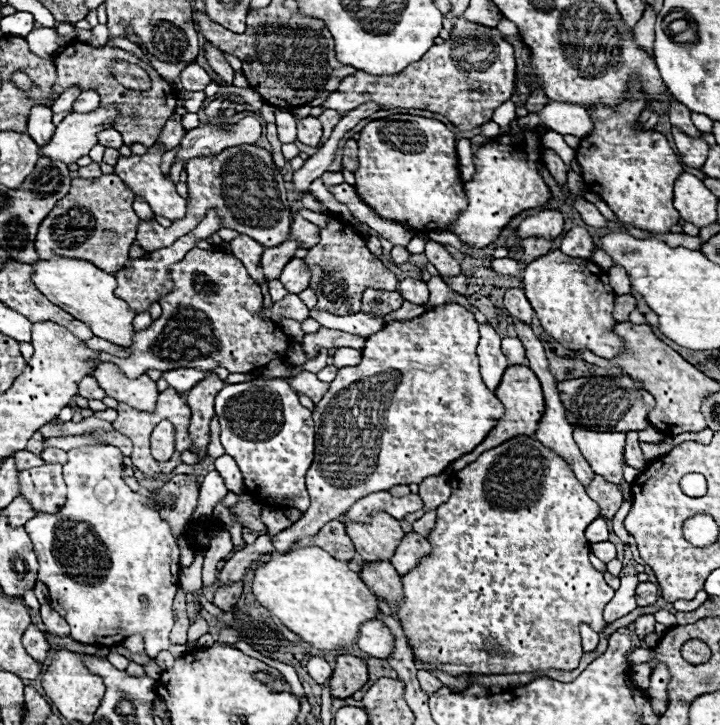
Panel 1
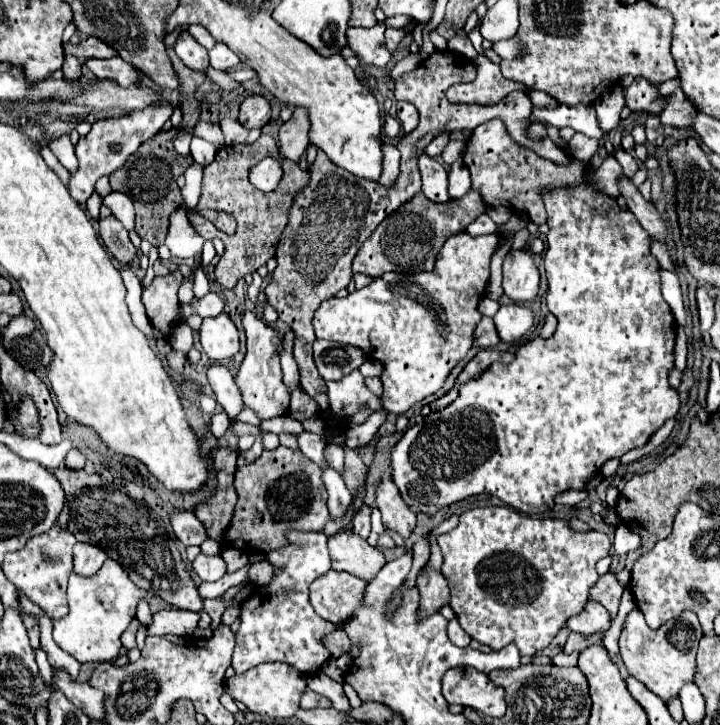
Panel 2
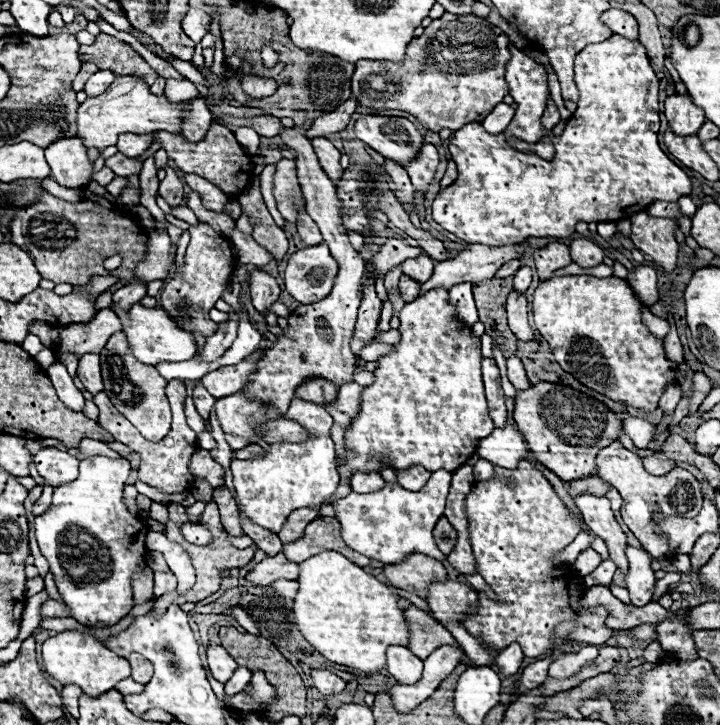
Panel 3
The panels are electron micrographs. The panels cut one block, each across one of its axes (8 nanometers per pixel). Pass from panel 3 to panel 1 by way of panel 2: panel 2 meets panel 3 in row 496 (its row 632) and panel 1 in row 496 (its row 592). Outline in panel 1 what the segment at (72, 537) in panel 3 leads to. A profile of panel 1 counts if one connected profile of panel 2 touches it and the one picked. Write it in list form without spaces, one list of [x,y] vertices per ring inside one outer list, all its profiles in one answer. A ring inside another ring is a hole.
[[[82,446],[82,448],[72,448],[68,450],[68,464],[64,464],[64,480],[68,484],[68,500],[66,504],[62,506],[62,510],[58,510],[56,514],[36,514],[30,522],[26,522],[26,530],[32,538],[32,544],[34,544],[34,552],[38,556],[38,564],[40,564],[40,570],[38,570],[38,580],[42,580],[46,586],[48,586],[48,592],[50,592],[50,600],[48,604],[70,624],[70,634],[74,640],[78,642],[84,642],[84,644],[98,644],[98,646],[112,646],[112,644],[118,644],[122,642],[124,638],[128,638],[130,634],[144,634],[146,638],[146,654],[150,658],[156,658],[158,652],[162,650],[168,650],[174,654],[174,658],[180,658],[182,654],[186,654],[186,648],[184,646],[172,646],[170,640],[168,640],[168,634],[174,626],[174,620],[172,620],[172,600],[174,600],[174,594],[178,590],[178,574],[180,574],[180,548],[178,548],[178,542],[176,538],[172,536],[172,528],[170,524],[160,516],[160,512],[156,508],[150,508],[148,506],[148,498],[142,496],[142,494],[136,494],[132,492],[124,478],[122,478],[122,462],[124,462],[124,456],[122,452],[116,448],[116,446]],[[68,518],[68,520],[66,520]],[[88,534],[96,534],[96,536],[88,536]],[[142,596],[148,598],[148,604],[144,606],[142,604]]]

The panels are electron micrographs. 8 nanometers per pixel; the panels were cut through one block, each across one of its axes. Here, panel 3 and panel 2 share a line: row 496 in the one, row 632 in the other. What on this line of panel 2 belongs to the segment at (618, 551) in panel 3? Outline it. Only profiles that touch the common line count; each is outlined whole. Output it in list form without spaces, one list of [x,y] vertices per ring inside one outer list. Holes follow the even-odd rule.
[[[590,600],[590,602],[586,604],[584,612],[578,614],[578,616],[572,616],[572,618],[566,622],[566,626],[568,626],[572,632],[584,634],[584,636],[592,636],[592,634],[596,634],[596,632],[604,634],[604,632],[610,628],[610,614],[608,614],[608,610],[606,610],[602,604]]]

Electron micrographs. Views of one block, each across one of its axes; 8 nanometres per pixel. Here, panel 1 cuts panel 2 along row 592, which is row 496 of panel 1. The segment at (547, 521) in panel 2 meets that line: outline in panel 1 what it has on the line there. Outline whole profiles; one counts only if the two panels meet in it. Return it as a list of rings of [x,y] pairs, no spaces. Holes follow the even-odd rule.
[[[518,436],[512,440],[506,440],[502,446],[496,446],[494,450],[484,452],[476,462],[468,464],[464,470],[456,472],[450,480],[452,484],[452,496],[448,502],[444,502],[438,508],[436,528],[430,532],[430,544],[432,554],[424,558],[412,572],[402,576],[404,586],[404,604],[398,610],[392,610],[392,614],[400,620],[404,634],[408,636],[408,642],[412,646],[412,652],[428,664],[426,670],[442,670],[452,676],[456,674],[520,674],[520,672],[538,672],[548,668],[558,670],[574,670],[582,658],[582,646],[580,646],[580,632],[578,626],[584,622],[596,632],[606,628],[606,620],[602,616],[602,610],[606,602],[614,596],[614,590],[604,582],[604,576],[594,570],[594,566],[588,560],[590,554],[590,542],[584,538],[586,526],[600,516],[600,508],[586,493],[586,489],[570,472],[570,466],[556,456],[552,450],[546,450],[536,438],[530,436]]]

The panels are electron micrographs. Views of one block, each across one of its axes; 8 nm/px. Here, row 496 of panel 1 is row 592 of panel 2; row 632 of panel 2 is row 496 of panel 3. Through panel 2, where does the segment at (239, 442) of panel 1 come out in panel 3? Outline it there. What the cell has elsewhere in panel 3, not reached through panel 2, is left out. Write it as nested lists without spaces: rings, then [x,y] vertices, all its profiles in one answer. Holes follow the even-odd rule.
[[[294,398],[284,418],[296,418],[296,422],[302,422],[302,426],[316,432],[316,436],[312,436],[304,444],[270,444],[270,450],[264,458],[234,460],[230,464],[236,498],[242,506],[244,516],[274,534],[282,530],[284,522],[294,510],[324,502],[326,498],[330,498],[330,494],[334,494],[340,482],[334,442],[328,436],[332,428],[332,416],[326,412],[326,408]]]

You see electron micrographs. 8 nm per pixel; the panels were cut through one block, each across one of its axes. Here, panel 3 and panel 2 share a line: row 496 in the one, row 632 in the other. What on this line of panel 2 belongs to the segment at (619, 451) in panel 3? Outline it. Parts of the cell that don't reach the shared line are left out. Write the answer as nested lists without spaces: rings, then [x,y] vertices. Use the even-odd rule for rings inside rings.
[[[632,610],[624,630],[620,634],[620,656],[628,668],[628,672],[644,682],[648,690],[658,694],[664,702],[678,698],[678,692],[682,684],[694,682],[694,656],[698,650],[698,640],[702,638],[702,628],[698,622],[698,616],[690,610],[686,610],[686,618],[674,618],[660,626],[658,630],[652,630],[646,626],[644,616],[640,610]]]

